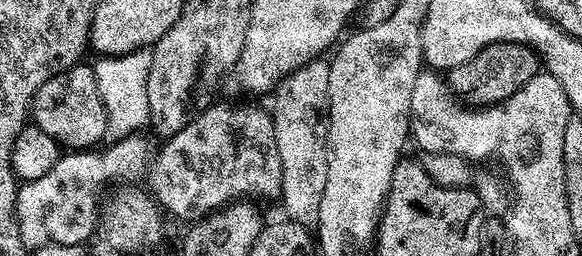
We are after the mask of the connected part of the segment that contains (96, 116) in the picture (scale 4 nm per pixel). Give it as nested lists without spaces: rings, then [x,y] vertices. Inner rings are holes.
[[[81,62],[47,80],[34,101],[34,122],[65,149],[95,149],[99,140],[108,136],[108,110],[98,88],[95,67]]]

